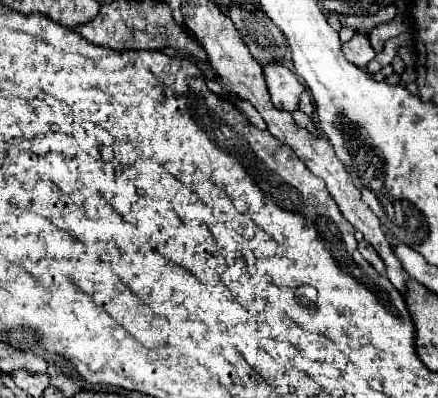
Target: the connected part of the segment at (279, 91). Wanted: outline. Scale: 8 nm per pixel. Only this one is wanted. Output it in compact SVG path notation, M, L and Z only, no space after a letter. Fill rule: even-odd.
M279 62L265 64L263 74L265 74L265 82L275 108L295 112L299 108L299 96L305 90L299 78Z

